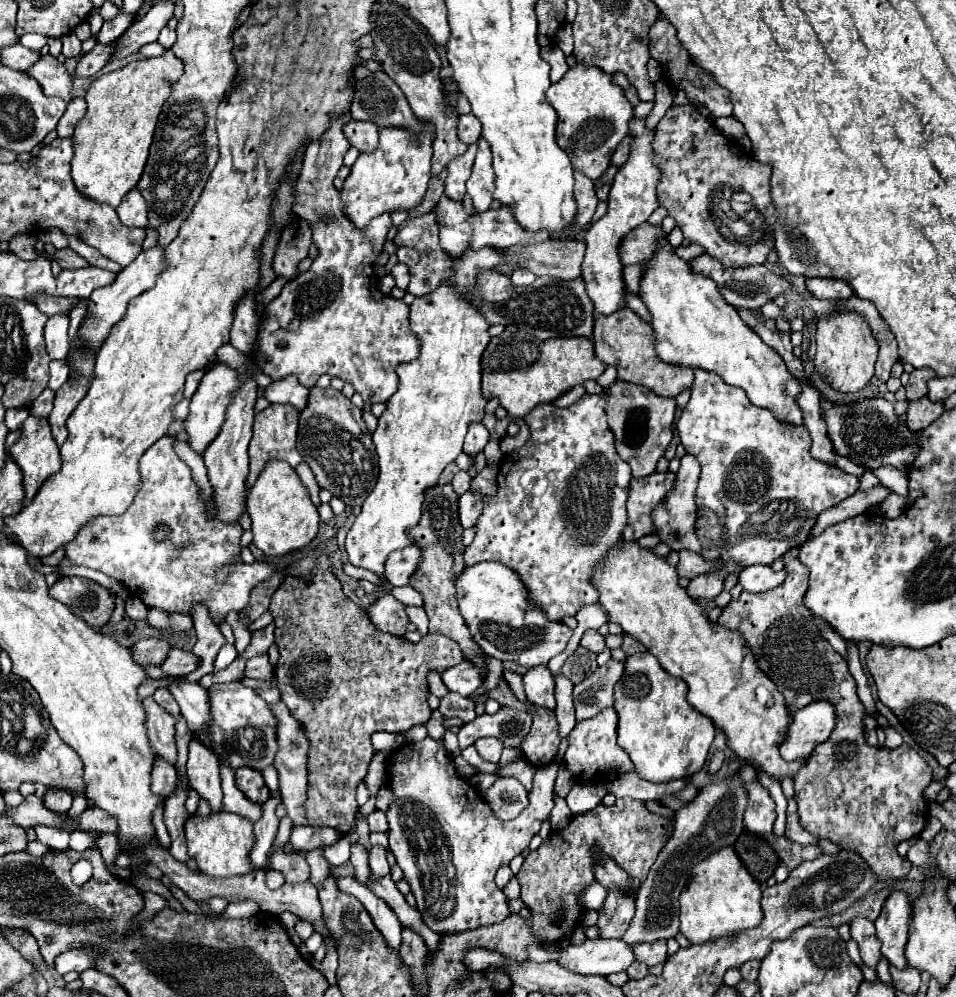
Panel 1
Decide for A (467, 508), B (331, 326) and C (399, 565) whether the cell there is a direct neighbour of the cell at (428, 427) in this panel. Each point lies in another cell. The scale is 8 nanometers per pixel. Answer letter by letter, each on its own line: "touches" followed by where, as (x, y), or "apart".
A: apart
B: touches (410, 360)
C: touches (385, 563)

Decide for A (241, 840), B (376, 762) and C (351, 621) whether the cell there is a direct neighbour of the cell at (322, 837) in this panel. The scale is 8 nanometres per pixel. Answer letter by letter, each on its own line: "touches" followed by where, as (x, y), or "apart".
A: apart
B: apart
C: touches (327, 826)

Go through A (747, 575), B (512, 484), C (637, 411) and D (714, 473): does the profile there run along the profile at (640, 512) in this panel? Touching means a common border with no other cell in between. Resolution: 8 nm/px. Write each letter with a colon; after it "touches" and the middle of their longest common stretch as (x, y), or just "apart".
A: apart
B: touches (626, 501)
C: touches (643, 476)
D: apart

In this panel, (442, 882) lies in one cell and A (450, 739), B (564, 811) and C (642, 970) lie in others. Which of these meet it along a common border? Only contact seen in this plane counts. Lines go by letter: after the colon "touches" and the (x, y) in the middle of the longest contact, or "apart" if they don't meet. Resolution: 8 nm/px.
A: touches (446, 750)
B: touches (552, 808)
C: apart

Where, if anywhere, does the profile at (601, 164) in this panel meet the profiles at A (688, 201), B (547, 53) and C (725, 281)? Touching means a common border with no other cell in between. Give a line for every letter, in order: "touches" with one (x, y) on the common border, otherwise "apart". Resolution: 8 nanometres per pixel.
A: apart
B: touches (560, 78)
C: apart

